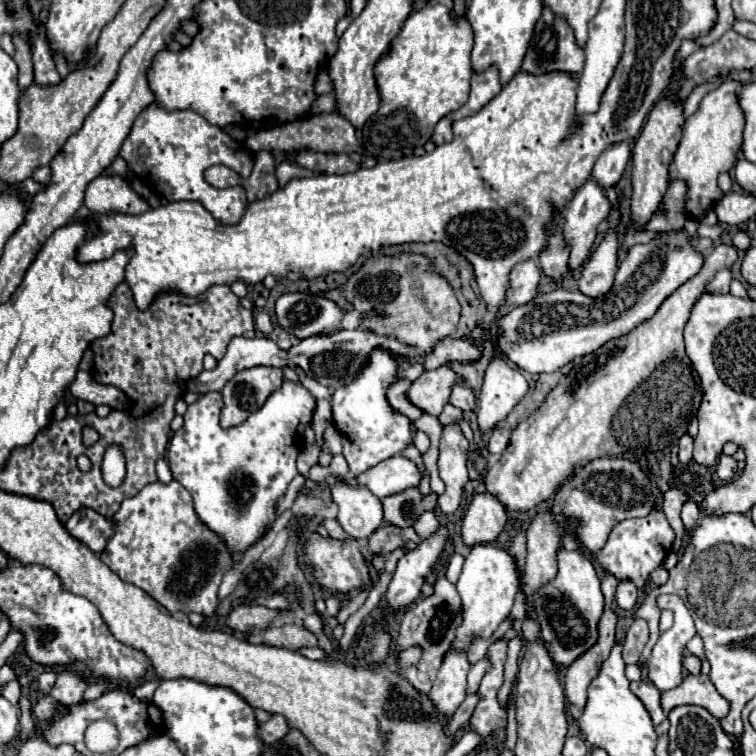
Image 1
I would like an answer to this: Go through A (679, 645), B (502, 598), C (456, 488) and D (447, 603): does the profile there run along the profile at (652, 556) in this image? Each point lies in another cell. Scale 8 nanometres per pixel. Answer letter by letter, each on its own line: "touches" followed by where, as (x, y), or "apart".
A: apart
B: apart
C: apart
D: apart

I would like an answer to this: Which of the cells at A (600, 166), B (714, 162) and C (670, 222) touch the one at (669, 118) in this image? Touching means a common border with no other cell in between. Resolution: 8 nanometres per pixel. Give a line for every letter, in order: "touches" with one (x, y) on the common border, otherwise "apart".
A: touches (630, 150)
B: touches (677, 148)
C: touches (665, 193)

